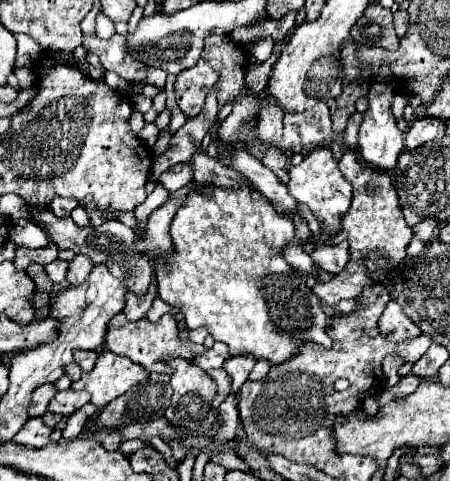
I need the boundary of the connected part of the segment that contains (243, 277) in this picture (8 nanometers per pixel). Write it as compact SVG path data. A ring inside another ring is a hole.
M246 184L240 188L214 186L212 196L190 190L172 220L170 238L174 244L174 256L168 262L158 258L156 286L162 300L170 306L178 306L188 328L192 328L192 324L206 326L214 340L228 344L232 356L252 354L256 360L270 360L270 364L292 358L298 346L306 340L330 348L330 338L324 334L328 318L320 308L320 300L314 298L312 288L306 286L306 282L302 282L302 278L298 278L292 266L282 258L282 246L294 238L294 224L290 218L280 216L258 190Z

